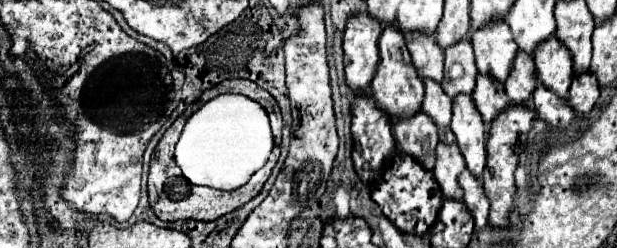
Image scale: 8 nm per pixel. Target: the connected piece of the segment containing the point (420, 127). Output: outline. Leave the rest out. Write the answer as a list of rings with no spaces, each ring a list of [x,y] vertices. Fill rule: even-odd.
[[[418,111],[418,115],[410,119],[394,121],[394,137],[402,153],[412,155],[428,171],[434,169],[434,149],[438,145],[438,133],[434,121],[426,113]]]

